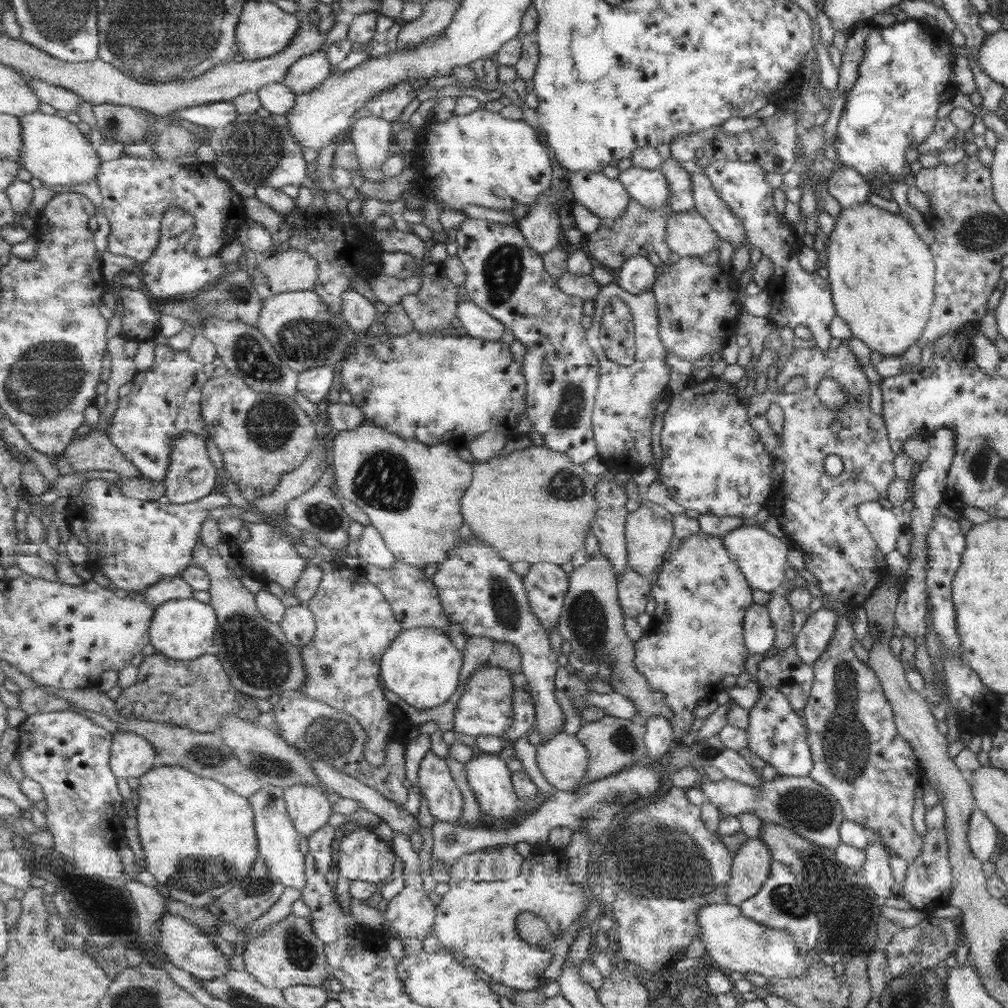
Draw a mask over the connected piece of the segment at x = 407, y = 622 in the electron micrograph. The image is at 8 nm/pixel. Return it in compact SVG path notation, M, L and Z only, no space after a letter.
M399 559L393 563L393 567L387 567L387 569L375 565L365 565L365 567L366 571L369 572L369 581L377 585L386 600L392 604L393 613L396 614L396 620L400 622L403 630L408 630L409 628L443 628L449 633L452 620L449 620L441 603L440 589L434 584L433 580L429 580L425 576L423 567L417 567L417 565L411 565Z

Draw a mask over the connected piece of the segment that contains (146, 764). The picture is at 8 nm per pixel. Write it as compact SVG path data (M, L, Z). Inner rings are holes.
M129 731L114 734L110 764L117 777L139 779L152 770L156 760L156 748L149 739Z

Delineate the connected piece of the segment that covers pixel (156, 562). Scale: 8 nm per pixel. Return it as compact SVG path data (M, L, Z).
M99 478L85 481L77 496L67 499L65 512L71 530L87 548L95 570L103 572L119 593L142 597L161 580L183 576L193 565L193 550L199 543L201 524L209 517L209 509L231 502L224 492L185 504L139 500L122 493L115 482Z

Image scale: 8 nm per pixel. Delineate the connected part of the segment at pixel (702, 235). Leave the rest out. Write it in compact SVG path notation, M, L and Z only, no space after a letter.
M697 210L673 213L667 219L666 244L668 248L680 257L705 257L713 248L717 248L717 236L712 226Z

